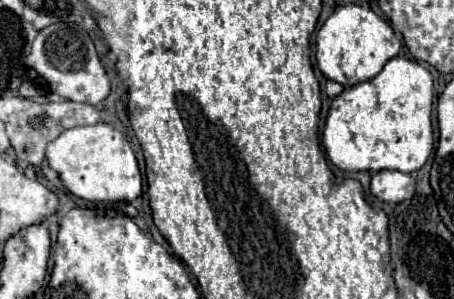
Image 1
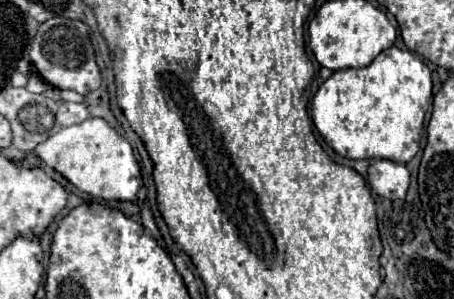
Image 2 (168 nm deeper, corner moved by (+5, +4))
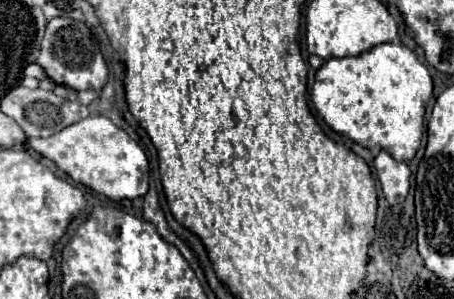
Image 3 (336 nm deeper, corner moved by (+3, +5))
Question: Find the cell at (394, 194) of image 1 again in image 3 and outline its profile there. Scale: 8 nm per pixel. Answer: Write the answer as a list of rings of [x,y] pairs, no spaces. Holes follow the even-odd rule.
[[[386,151],[376,155],[376,173],[382,185],[382,193],[390,205],[398,205],[406,199],[410,189],[410,169],[406,163],[392,159]]]

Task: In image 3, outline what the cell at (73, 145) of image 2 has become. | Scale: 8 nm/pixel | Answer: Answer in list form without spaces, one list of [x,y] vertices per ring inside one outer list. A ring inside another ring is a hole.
[[[104,115],[86,117],[46,139],[30,139],[28,145],[42,157],[54,161],[58,169],[66,171],[76,183],[110,199],[136,199],[148,191],[148,159],[144,151],[124,129],[116,127]]]

